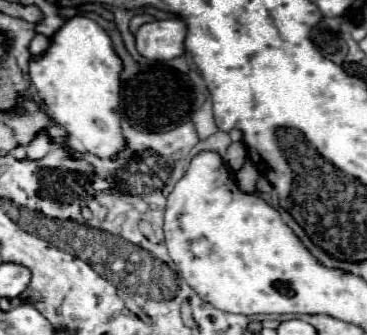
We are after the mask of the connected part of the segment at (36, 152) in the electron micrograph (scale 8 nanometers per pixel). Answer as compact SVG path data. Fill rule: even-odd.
M42 129L42 131L28 143L26 151L28 151L28 157L30 157L30 159L42 159L52 147L56 147L56 143L54 143L50 131L48 131L48 129Z

